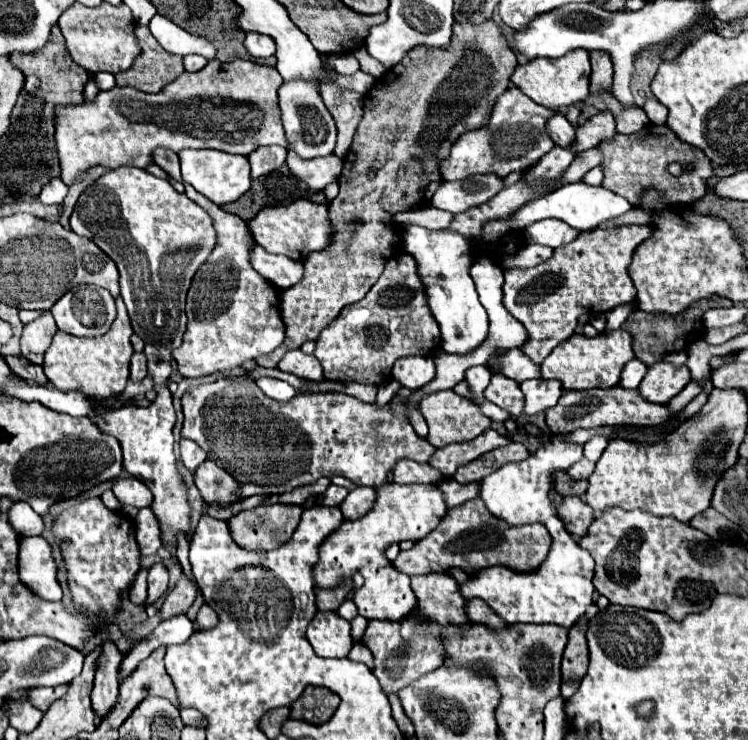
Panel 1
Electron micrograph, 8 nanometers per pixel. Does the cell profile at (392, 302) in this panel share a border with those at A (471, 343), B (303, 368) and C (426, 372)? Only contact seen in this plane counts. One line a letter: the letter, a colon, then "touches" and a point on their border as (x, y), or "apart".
A: touches (426, 296)
B: touches (319, 364)
C: touches (405, 357)

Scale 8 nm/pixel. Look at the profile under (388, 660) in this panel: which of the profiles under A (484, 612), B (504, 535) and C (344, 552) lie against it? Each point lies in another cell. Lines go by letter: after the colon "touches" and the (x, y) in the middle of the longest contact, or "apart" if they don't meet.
A: touches (465, 612)
B: touches (428, 572)
C: touches (409, 615)

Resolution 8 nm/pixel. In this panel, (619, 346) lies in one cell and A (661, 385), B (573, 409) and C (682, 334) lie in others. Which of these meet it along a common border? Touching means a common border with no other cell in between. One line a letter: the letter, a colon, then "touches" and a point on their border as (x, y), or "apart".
A: apart
B: touches (590, 389)
C: touches (632, 339)

